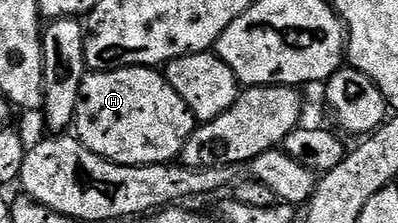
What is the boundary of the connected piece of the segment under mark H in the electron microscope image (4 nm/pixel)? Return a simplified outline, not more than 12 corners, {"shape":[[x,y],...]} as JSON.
{"shape":[[151,67],[88,71],[75,138],[171,164],[197,126]]}

